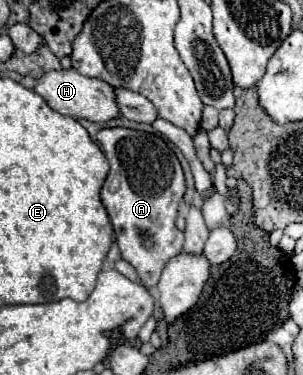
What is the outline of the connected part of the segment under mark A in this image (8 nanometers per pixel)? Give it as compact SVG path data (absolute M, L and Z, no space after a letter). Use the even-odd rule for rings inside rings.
M103 128L97 140L111 164L111 173L101 188L101 200L109 212L117 234L123 260L127 260L139 274L147 288L157 286L165 264L183 252L183 232L177 230L177 208L185 194L185 176L175 152L161 136L129 128ZM113 174L121 174L119 190L111 192L109 182Z

